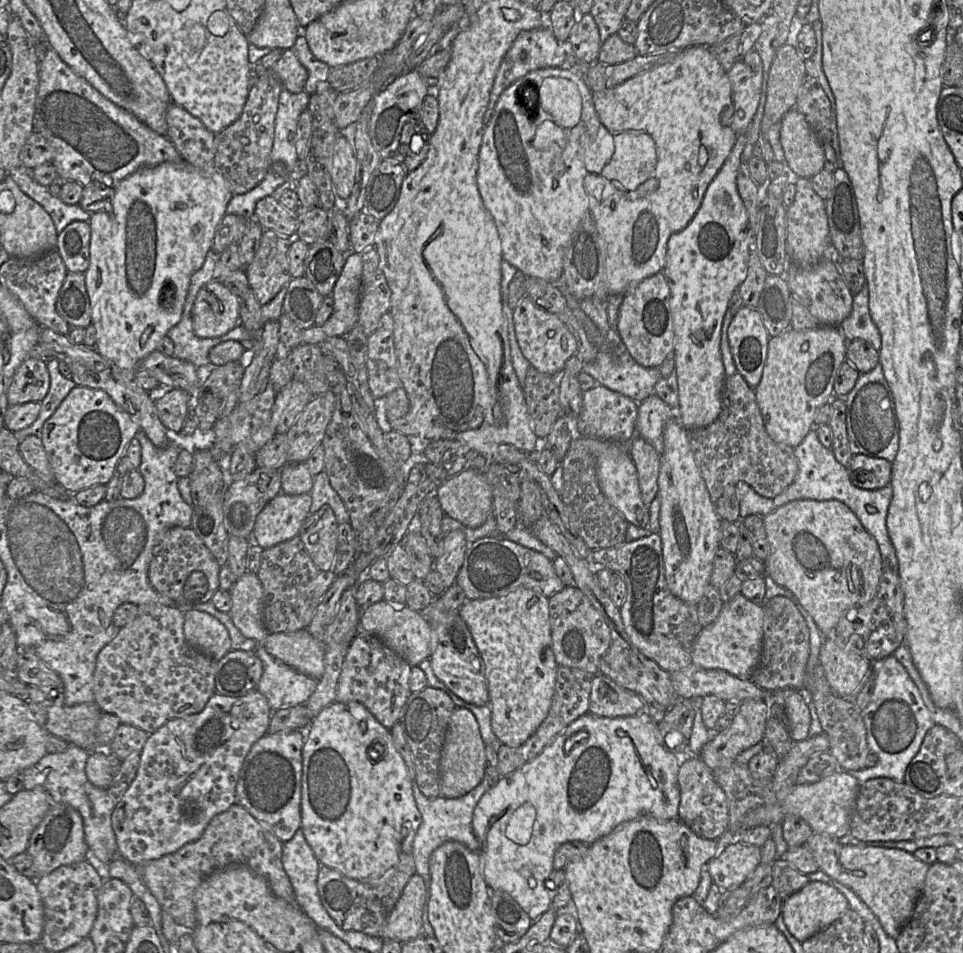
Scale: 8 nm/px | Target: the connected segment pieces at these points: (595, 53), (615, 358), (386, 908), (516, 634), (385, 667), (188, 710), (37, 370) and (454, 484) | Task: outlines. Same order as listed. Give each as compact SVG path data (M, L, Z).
M591 14L579 15L568 42L573 54L589 65L598 61L600 42L598 27Z
M612 330L599 346L596 358L583 364L582 372L592 376L601 386L620 393L636 403L640 403L654 394L654 387L661 377L659 369L642 367L636 363L619 335Z
M402 853L395 868L387 871L378 880L371 882L348 878L340 872L320 864L317 878L318 893L324 908L341 929L381 937L388 915L394 909L407 882L415 873L413 853Z
M519 588L505 596L466 600L458 614L467 625L485 664L492 731L501 744L519 747L547 717L555 691L558 664L552 649L548 598L534 590Z
M359 631L349 646L338 679L336 701L359 702L387 729L399 722L399 717L410 695L411 666L378 637Z
M160 603L138 605L133 621L118 629L117 634L98 653L94 671L94 702L102 712L116 715L121 723L138 727L151 734L168 720L201 712L216 692L216 662L189 644L183 631L184 612Z
M28 357L16 369L7 392L9 406L26 402L41 402L50 385L47 364Z
M463 469L437 488L445 515L470 528L483 525L492 514L493 489L482 470Z

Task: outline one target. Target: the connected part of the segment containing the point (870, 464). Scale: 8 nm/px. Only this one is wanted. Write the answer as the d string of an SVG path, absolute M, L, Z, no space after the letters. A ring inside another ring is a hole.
M856 454L845 468L851 482L859 488L875 490L890 485L892 463L885 459Z

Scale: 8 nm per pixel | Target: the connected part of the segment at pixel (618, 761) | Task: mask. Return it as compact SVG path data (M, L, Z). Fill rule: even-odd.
M646 709L637 715L628 717L599 717L591 713L587 713L566 727L560 734L558 734L552 742L547 745L540 754L526 762L519 769L512 773L500 777L498 782L492 786L477 803L472 818L472 827L474 834L479 841L481 847L479 855L482 859L482 874L483 878L489 887L489 890L501 890L508 893L526 912L530 919L534 922L540 918L546 911L551 908L552 894L550 889L546 887L546 881L549 880L553 873L553 858L556 849L563 843L570 841L580 841L583 843L592 844L595 841L610 834L619 825L635 820L639 817L652 817L658 821L668 821L679 819L679 803L680 803L680 788L678 783L678 773L680 765L678 764L675 754L666 751L659 742L659 731L657 723L646 712ZM525 803L530 803L536 810L535 821L532 827L532 835L529 842L525 845L518 845L511 841L505 834L506 827L509 824L511 814ZM524 867L530 867L532 877L525 879L520 870Z

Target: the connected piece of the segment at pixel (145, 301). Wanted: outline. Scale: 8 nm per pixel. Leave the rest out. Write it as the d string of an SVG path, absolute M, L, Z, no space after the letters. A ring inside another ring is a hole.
M164 162L142 168L114 189L111 204L91 215L90 264L84 272L96 332L96 351L132 376L139 363L157 350L167 332L181 320L192 275L209 254L215 233L233 193L219 171L203 173L186 163Z

